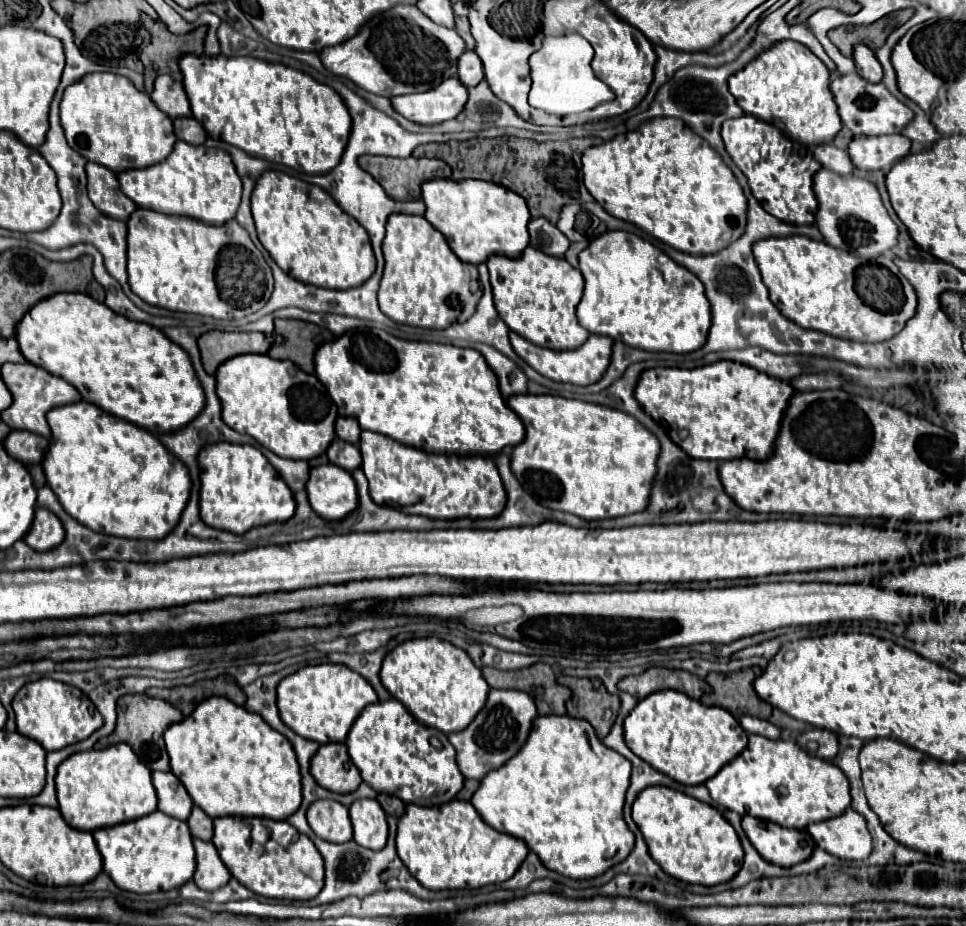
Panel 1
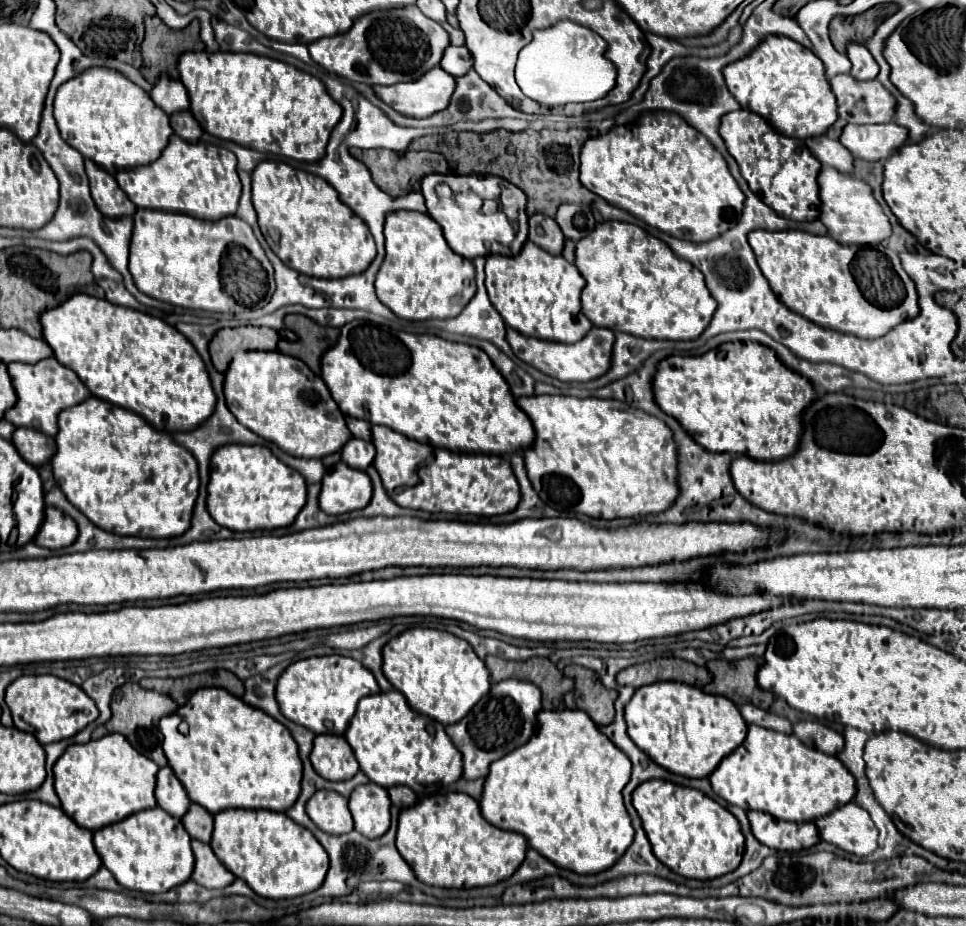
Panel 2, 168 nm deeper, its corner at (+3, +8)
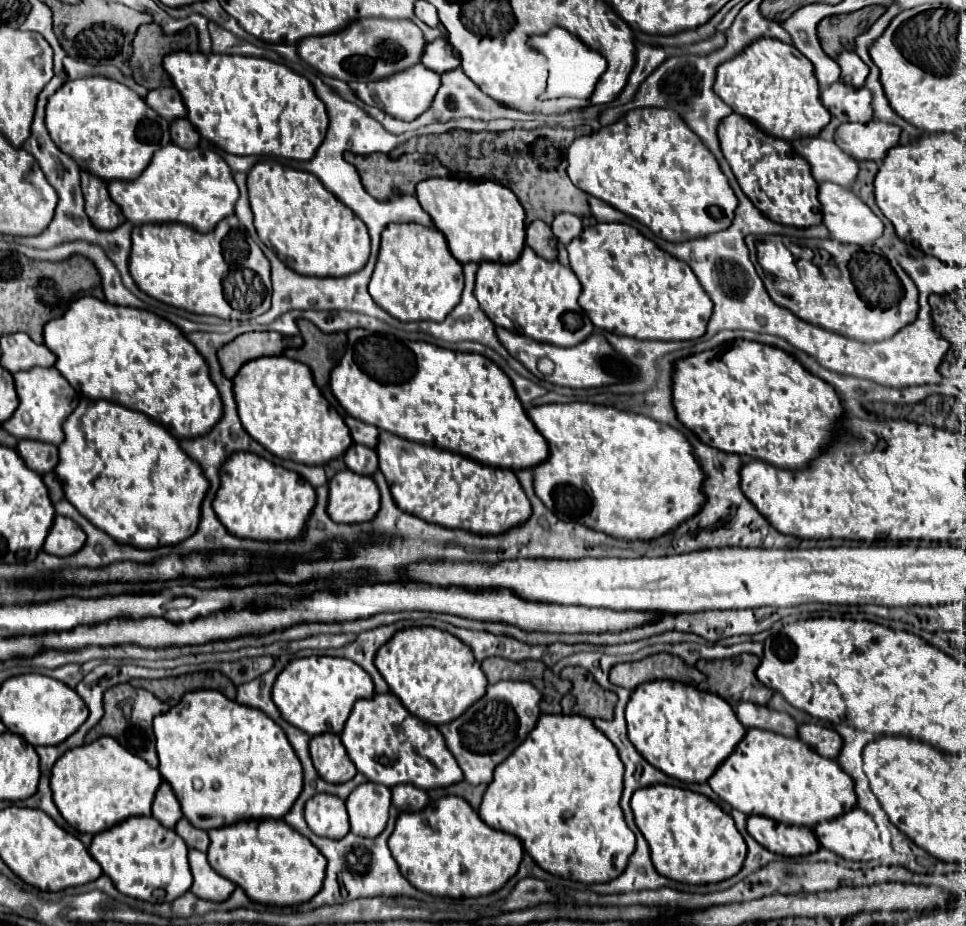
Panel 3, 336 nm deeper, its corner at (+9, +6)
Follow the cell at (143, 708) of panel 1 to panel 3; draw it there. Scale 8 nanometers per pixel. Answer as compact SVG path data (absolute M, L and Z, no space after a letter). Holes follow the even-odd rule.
M129 683L127 685L117 685L105 691L103 697L103 707L105 707L105 715L103 719L95 725L93 731L87 733L85 741L91 743L97 737L103 735L111 735L113 739L119 741L119 745L123 745L127 751L131 751L133 755L139 755L141 759L145 759L151 767L157 767L157 753L155 753L155 735L153 735L153 719L155 715L161 715L165 711L169 711L169 705L159 701L153 693L145 691L145 689L135 689Z

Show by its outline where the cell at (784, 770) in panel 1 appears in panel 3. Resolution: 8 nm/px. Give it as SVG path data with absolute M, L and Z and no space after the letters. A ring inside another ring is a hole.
M747 729L735 751L707 781L719 799L745 815L765 815L781 823L813 827L855 807L853 779L837 761L813 753L797 737L783 737L763 729Z

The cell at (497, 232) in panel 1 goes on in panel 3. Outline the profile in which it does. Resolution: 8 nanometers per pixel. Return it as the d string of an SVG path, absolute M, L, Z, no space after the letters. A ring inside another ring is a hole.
M425 179L417 185L417 199L445 235L451 255L459 263L515 261L525 247L525 211L515 193L493 181Z

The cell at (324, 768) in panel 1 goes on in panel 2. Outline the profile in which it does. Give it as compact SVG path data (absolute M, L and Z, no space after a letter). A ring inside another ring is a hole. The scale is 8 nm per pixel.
M331 733L315 737L311 763L315 771L327 781L347 781L359 771L359 763L345 737Z

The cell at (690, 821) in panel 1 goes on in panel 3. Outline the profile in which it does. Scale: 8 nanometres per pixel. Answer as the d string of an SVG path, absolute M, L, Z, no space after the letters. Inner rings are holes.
M649 785L633 793L631 809L639 831L649 843L653 865L663 877L703 885L729 879L741 869L747 845L733 817L705 795L671 785Z

